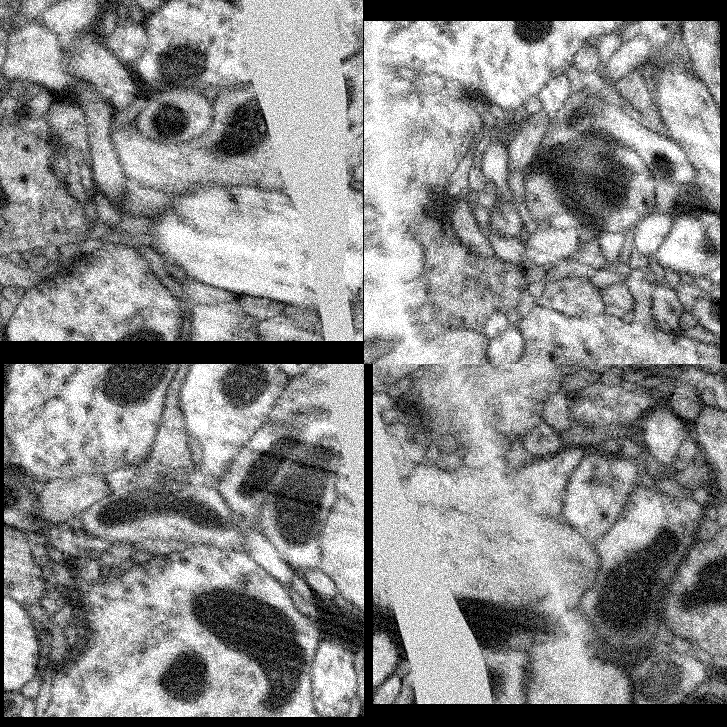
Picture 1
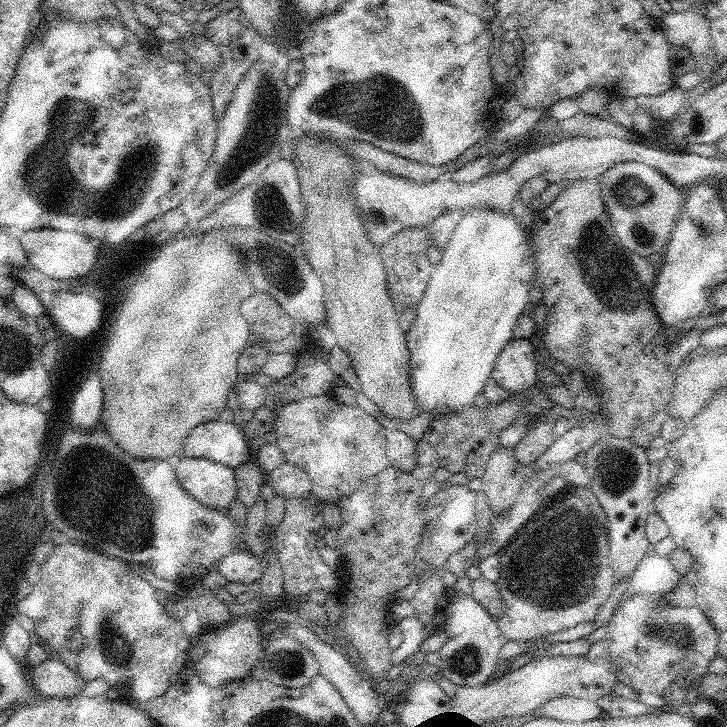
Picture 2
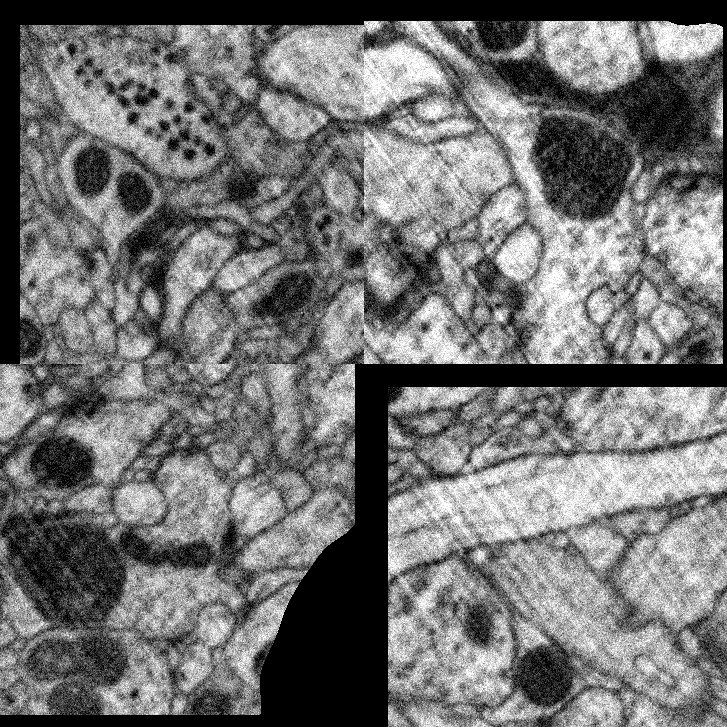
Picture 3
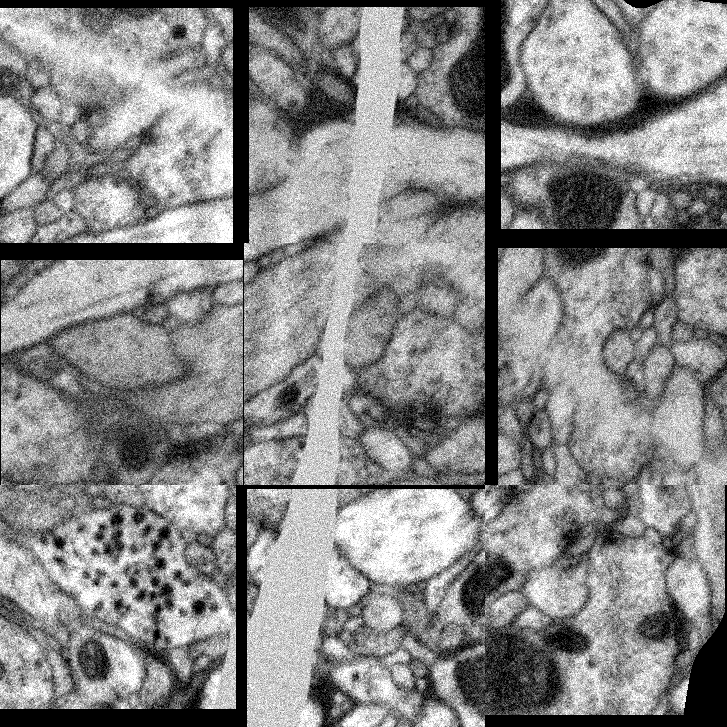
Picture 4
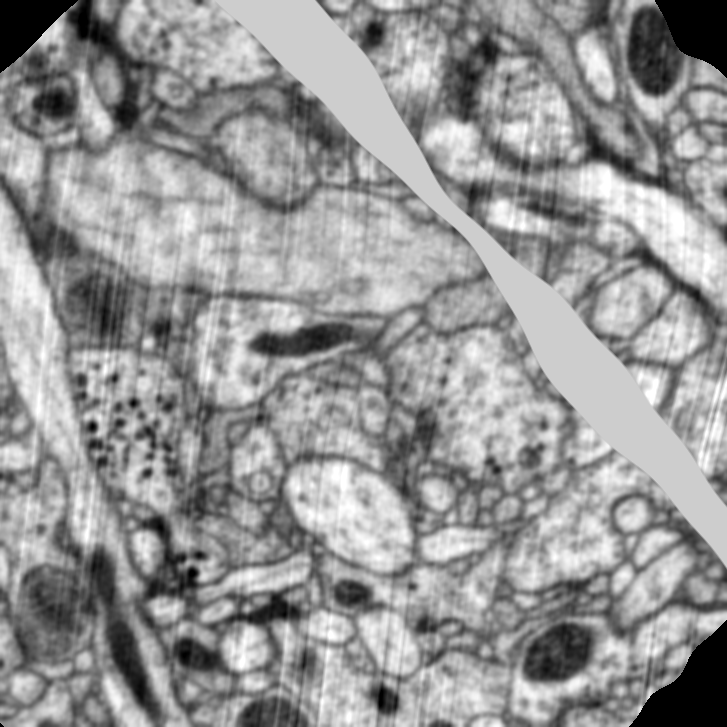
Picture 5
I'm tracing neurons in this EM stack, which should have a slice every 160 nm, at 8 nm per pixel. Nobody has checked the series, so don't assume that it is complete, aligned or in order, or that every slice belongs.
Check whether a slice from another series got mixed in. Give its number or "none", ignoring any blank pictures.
none

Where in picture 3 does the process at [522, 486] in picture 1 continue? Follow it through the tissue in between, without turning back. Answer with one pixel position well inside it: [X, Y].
[507, 209]

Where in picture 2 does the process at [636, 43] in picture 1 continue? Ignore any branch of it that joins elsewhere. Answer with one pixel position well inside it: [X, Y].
[655, 575]

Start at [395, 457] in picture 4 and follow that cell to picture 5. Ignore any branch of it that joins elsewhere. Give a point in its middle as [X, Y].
[374, 412]

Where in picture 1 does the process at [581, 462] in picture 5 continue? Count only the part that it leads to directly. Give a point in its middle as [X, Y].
[594, 496]

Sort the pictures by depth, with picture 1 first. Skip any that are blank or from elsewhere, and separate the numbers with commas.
1, 2, 3, 4, 5

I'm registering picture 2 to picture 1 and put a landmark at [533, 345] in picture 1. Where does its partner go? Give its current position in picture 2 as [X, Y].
[410, 479]

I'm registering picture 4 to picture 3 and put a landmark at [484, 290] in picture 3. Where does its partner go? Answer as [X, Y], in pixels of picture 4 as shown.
[521, 375]

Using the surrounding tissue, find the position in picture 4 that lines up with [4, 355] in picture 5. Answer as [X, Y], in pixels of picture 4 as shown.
[23, 609]

